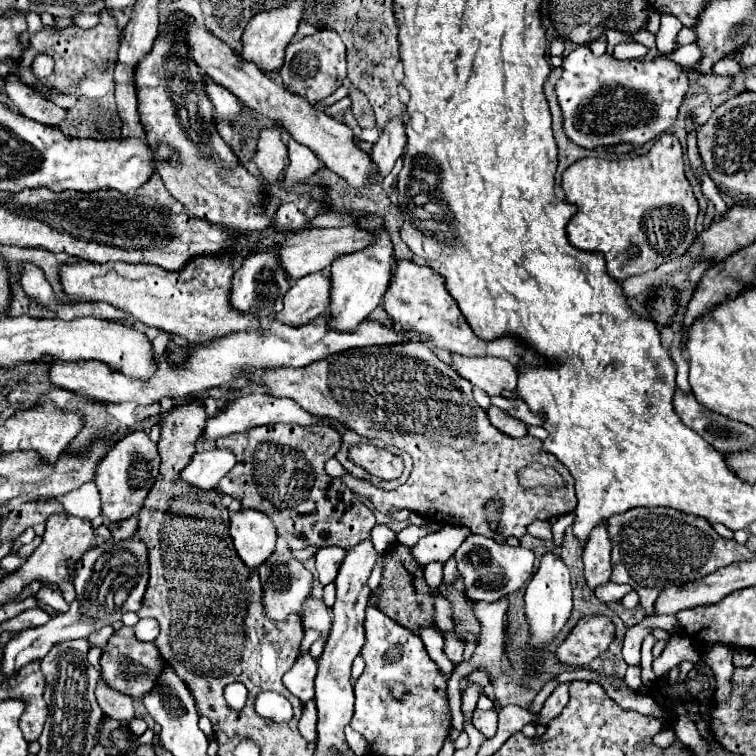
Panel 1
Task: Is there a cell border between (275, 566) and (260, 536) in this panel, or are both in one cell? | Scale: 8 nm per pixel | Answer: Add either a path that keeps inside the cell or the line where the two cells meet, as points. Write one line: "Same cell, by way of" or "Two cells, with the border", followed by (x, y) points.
Two cells, with the border (257, 571), (261, 567), (261, 564), (264, 564), (273, 555), (273, 552), (275, 551)

